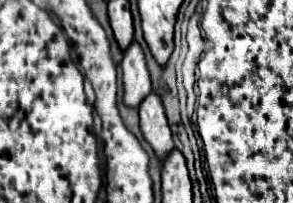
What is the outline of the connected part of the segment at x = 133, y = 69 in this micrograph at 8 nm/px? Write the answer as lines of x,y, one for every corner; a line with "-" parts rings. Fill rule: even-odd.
136,40
126,48
124,60
122,60
122,70
124,70
124,104
128,106
138,106
146,94
152,92
150,88
150,72
146,68
144,52

